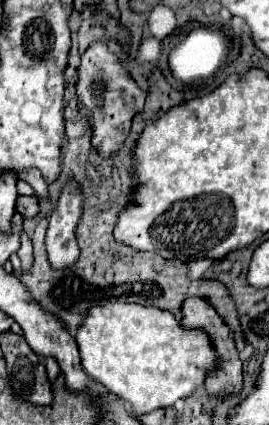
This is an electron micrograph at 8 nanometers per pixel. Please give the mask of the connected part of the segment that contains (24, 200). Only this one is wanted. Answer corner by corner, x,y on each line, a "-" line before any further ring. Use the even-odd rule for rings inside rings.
19,196
17,198
17,210
25,218
35,218
39,214
39,200
37,200
37,196

